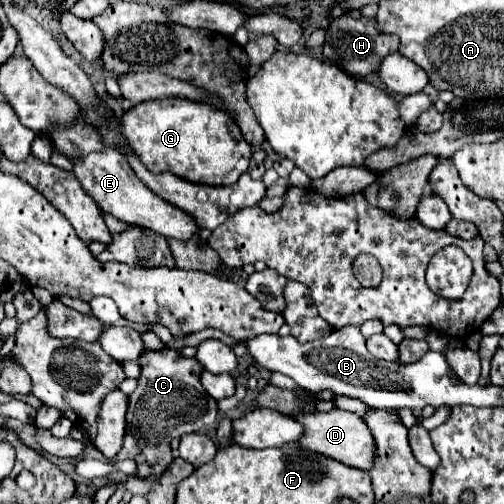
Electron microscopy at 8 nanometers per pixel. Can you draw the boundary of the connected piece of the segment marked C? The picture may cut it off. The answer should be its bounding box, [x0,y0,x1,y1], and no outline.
[118,349,216,481]

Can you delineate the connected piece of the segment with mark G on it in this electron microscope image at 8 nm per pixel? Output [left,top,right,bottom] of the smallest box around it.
[122,97,252,185]

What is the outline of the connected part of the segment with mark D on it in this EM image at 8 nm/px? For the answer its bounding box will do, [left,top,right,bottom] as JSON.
[292,409,374,471]

